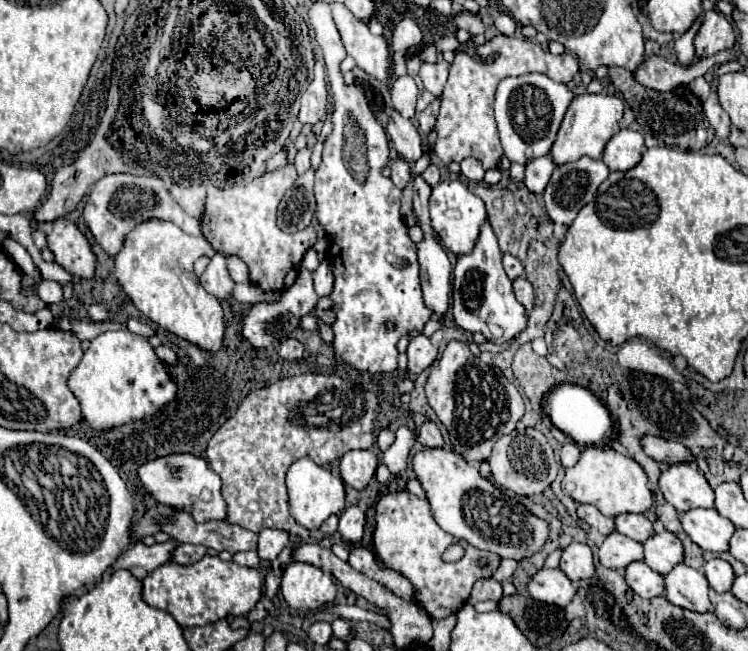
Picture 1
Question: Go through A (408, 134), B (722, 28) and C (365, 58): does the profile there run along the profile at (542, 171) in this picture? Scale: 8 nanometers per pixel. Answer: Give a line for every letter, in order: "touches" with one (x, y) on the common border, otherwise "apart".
A: apart
B: apart
C: apart

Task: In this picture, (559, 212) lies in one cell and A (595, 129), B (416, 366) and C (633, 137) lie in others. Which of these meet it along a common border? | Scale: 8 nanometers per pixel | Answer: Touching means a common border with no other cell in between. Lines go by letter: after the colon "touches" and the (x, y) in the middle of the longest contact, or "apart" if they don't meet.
A: touches (578, 159)
B: apart
C: touches (605, 165)

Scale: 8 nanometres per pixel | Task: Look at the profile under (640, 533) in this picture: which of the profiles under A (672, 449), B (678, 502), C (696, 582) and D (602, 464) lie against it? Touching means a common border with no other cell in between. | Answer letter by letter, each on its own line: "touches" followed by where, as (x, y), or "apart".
A: apart
B: apart
C: apart
D: touches (629, 512)

